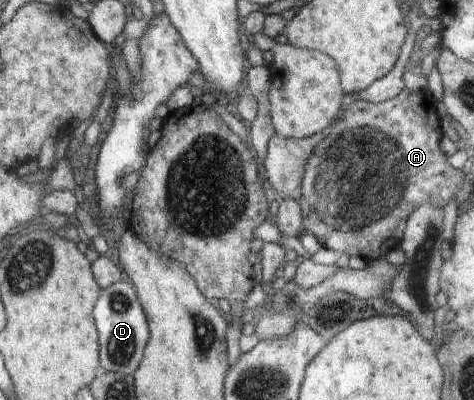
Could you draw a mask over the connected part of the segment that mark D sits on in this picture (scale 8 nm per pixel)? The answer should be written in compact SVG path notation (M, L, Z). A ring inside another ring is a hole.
M118 281L111 287L103 289L95 309L95 327L99 331L99 361L105 371L113 371L117 375L133 375L137 365L143 359L143 351L149 341L149 325L139 303L135 288L130 283Z

